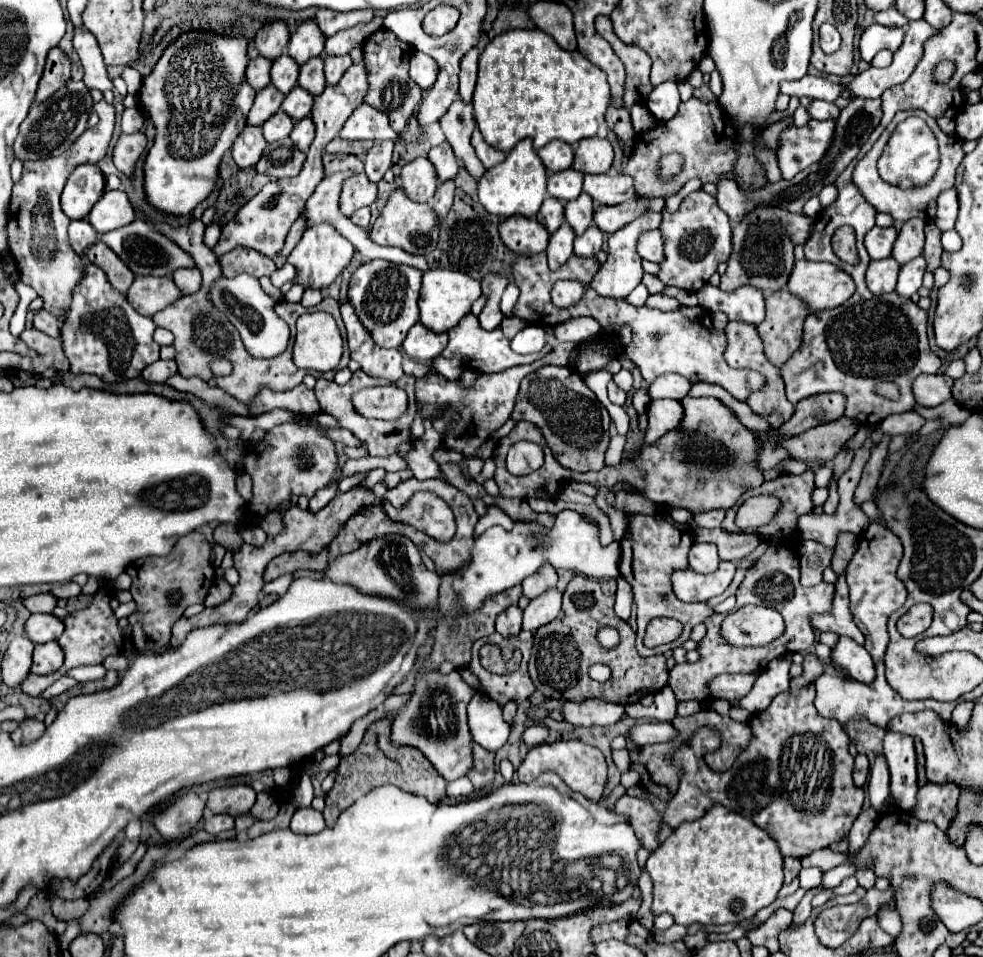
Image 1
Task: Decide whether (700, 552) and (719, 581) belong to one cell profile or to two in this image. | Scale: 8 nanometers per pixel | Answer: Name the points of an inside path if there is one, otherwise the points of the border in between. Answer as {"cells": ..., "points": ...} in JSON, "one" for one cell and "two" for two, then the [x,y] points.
{"cells":"two","points":[[689,568],[695,571],[695,573],[708,575],[714,573],[718,569],[720,561]]}

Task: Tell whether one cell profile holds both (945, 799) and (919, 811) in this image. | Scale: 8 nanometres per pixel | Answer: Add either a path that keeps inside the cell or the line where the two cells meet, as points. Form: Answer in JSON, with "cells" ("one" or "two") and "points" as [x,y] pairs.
{"cells":"one","points":[[936,797]]}

